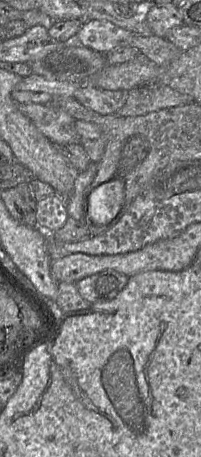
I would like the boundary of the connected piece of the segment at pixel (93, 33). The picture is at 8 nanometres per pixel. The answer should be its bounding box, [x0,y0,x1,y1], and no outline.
[74,20,132,54]

